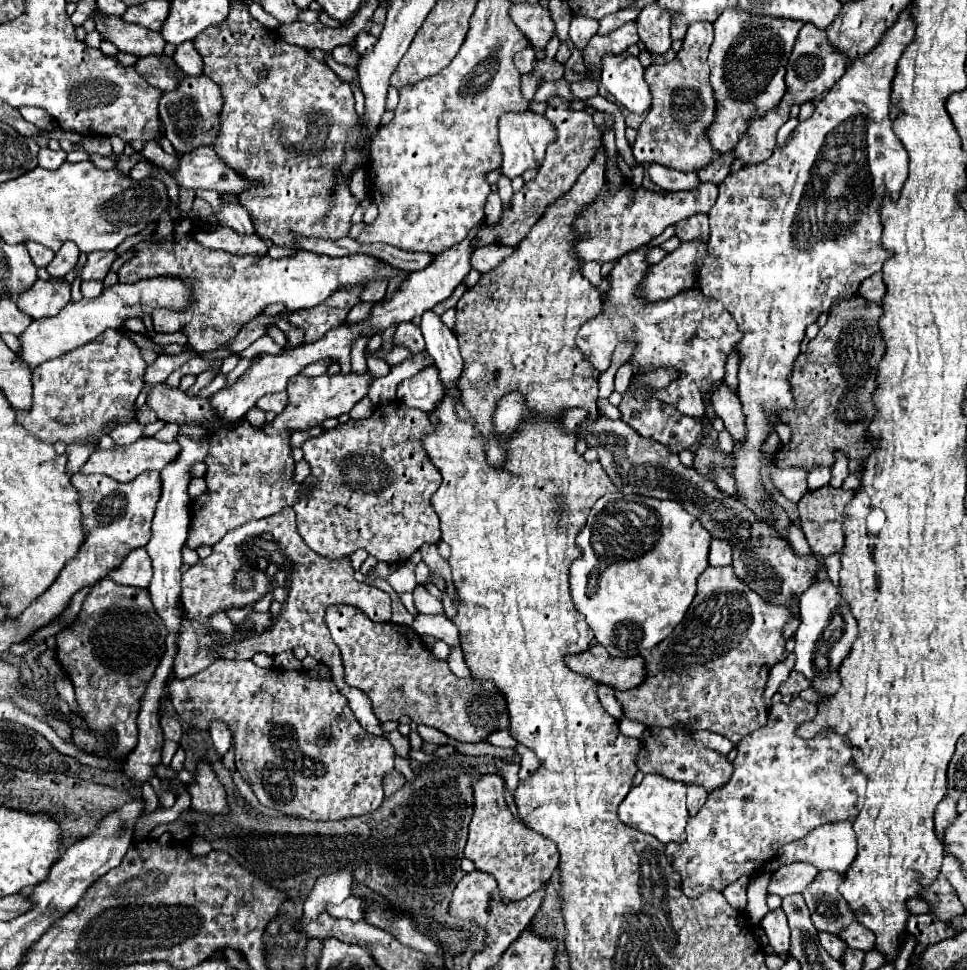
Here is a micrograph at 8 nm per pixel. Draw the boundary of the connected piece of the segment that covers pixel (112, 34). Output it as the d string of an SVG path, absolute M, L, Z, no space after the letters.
M100 9L94 11L92 19L94 19L96 31L102 35L102 39L114 43L124 53L146 57L146 55L160 55L164 51L166 41L156 31L150 31L142 25L126 23L122 17L106 15Z

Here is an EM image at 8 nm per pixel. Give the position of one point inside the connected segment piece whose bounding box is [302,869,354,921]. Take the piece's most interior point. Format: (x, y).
(333, 888)

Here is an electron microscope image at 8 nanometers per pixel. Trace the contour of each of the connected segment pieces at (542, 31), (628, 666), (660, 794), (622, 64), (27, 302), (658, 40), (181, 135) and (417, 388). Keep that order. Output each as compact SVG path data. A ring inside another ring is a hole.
M518 3L513 4L509 13L510 19L528 37L534 49L546 47L546 43L552 39L555 32L555 23L548 9L539 3L536 5Z
M592 645L586 653L566 657L566 665L574 673L590 677L596 683L610 685L618 691L634 689L646 679L646 663L642 657L618 659L612 657L602 645Z
M646 775L644 781L632 787L626 799L620 803L618 815L628 827L636 827L648 835L654 835L662 843L682 843L684 829L690 817L686 809L686 785L670 781L666 777Z
M604 53L602 57L602 85L628 111L644 113L650 109L652 97L644 81L644 67L630 53Z
M38 279L28 291L18 297L18 309L32 319L44 319L60 313L70 301L70 283L64 279Z
M658 3L646 5L638 13L636 25L638 25L640 41L646 45L646 49L652 55L662 55L670 49L670 43L672 43L672 37L670 37L672 17L674 17L674 13L662 9Z
M204 75L184 77L182 85L176 91L168 91L160 99L160 121L164 135L174 145L176 153L190 153L194 147L214 147L220 131L220 113L222 113L222 93L220 87Z
M426 367L414 377L402 381L398 385L398 401L408 407L422 409L426 413L434 411L444 395L444 385L438 379L436 367Z

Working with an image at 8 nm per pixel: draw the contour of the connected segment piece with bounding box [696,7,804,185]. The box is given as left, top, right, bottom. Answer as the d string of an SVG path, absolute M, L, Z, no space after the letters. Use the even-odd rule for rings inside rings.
M740 7L726 9L714 21L714 43L708 55L710 67L710 85L714 91L716 113L714 121L710 123L706 135L712 149L718 153L706 167L698 169L700 181L710 181L720 185L724 177L730 173L730 165L736 159L734 147L738 145L740 137L744 137L748 123L754 117L764 115L766 111L776 109L786 93L786 65L792 53L796 35L804 23L794 19L782 19L772 15L752 15ZM756 19L756 23L752 23Z

